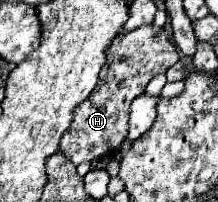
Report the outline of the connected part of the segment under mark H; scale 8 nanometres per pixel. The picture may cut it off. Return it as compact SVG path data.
M143 25L131 33L121 33L109 49L107 71L103 73L95 93L91 93L89 99L85 99L73 111L73 123L61 137L59 149L67 155L67 159L79 165L117 151L127 135L131 101L145 91L151 77L155 77L157 73L165 73L171 65L177 63L177 59L179 53L161 27Z

